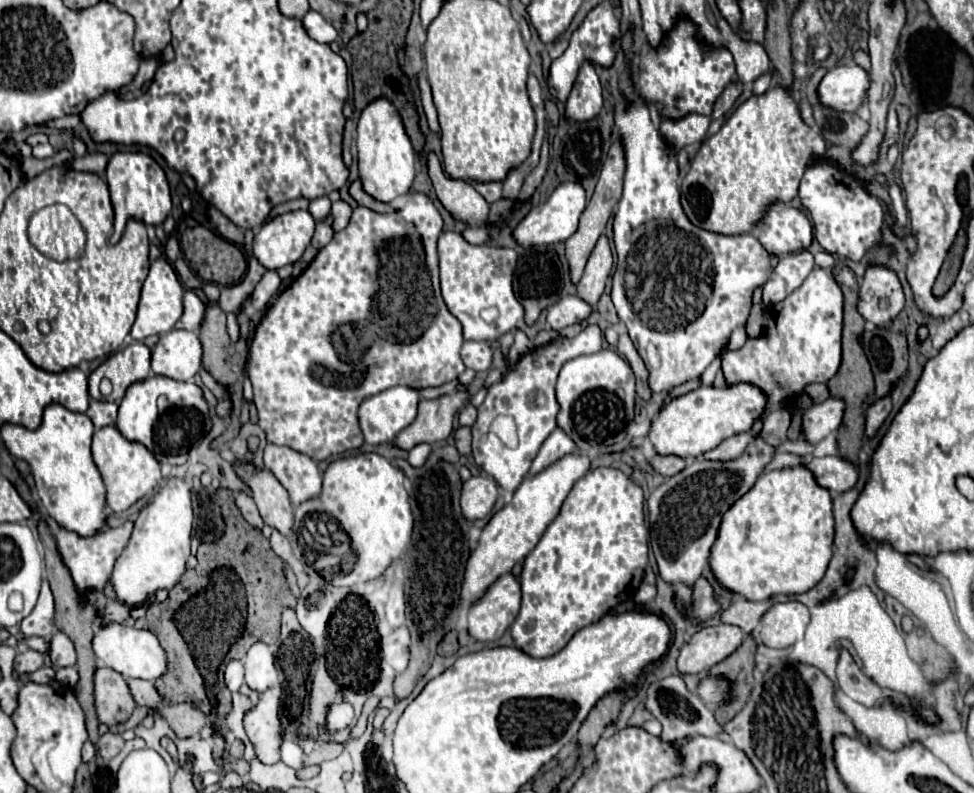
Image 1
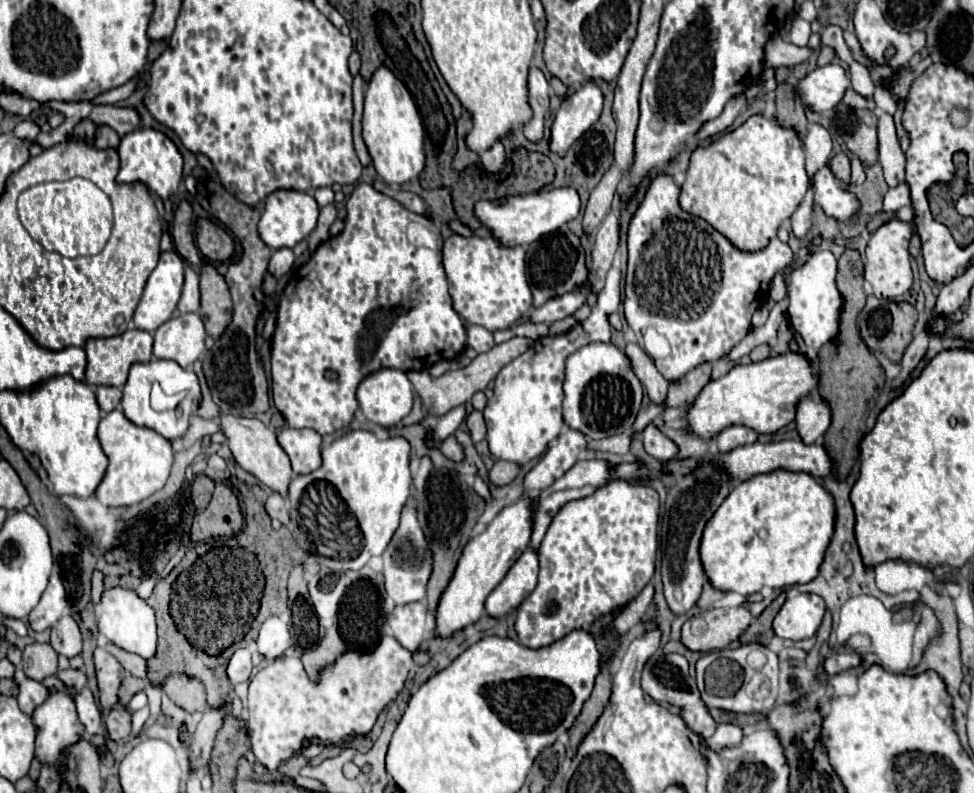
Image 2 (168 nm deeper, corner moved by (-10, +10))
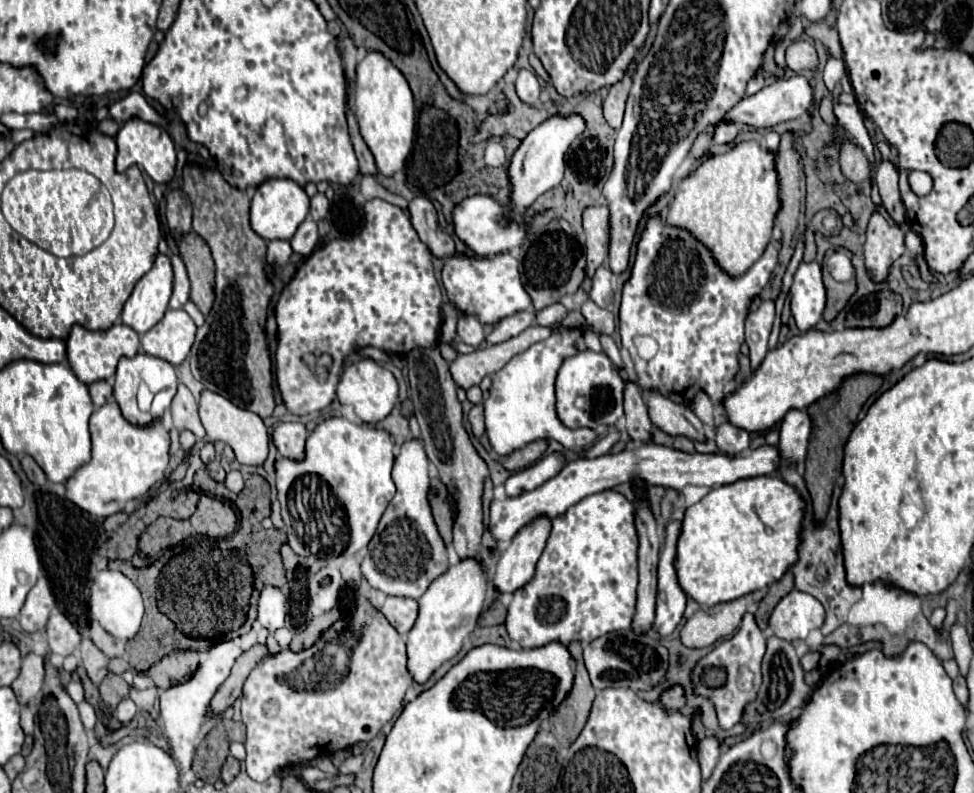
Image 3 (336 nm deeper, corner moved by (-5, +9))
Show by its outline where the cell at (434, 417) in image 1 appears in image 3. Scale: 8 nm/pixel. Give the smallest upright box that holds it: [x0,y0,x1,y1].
[451,325,551,389]

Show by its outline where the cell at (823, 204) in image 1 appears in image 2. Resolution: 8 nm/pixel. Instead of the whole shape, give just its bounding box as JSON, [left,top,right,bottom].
[812,166,862,222]

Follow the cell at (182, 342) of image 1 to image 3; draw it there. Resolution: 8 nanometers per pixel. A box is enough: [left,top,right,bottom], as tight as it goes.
[141,309,195,365]

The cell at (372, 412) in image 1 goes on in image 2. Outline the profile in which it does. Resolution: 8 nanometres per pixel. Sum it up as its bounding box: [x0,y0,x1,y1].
[356,370,414,428]

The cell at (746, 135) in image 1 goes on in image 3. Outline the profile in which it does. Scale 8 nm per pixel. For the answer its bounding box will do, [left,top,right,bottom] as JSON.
[665,141,779,277]

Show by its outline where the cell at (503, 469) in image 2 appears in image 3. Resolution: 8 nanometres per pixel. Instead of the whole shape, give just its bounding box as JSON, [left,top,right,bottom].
[505,439,547,471]

